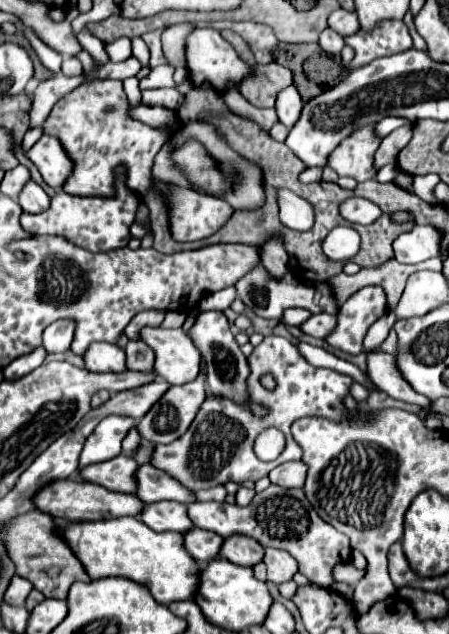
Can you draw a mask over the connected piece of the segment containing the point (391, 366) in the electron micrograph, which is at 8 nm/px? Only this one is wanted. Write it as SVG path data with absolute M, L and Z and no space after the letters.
M371 351L367 353L367 367L369 367L369 377L371 381L391 395L393 399L405 401L405 403L415 403L419 407L427 407L431 401L425 399L425 395L419 395L401 375L397 369L397 359L393 355L387 355L383 351Z

